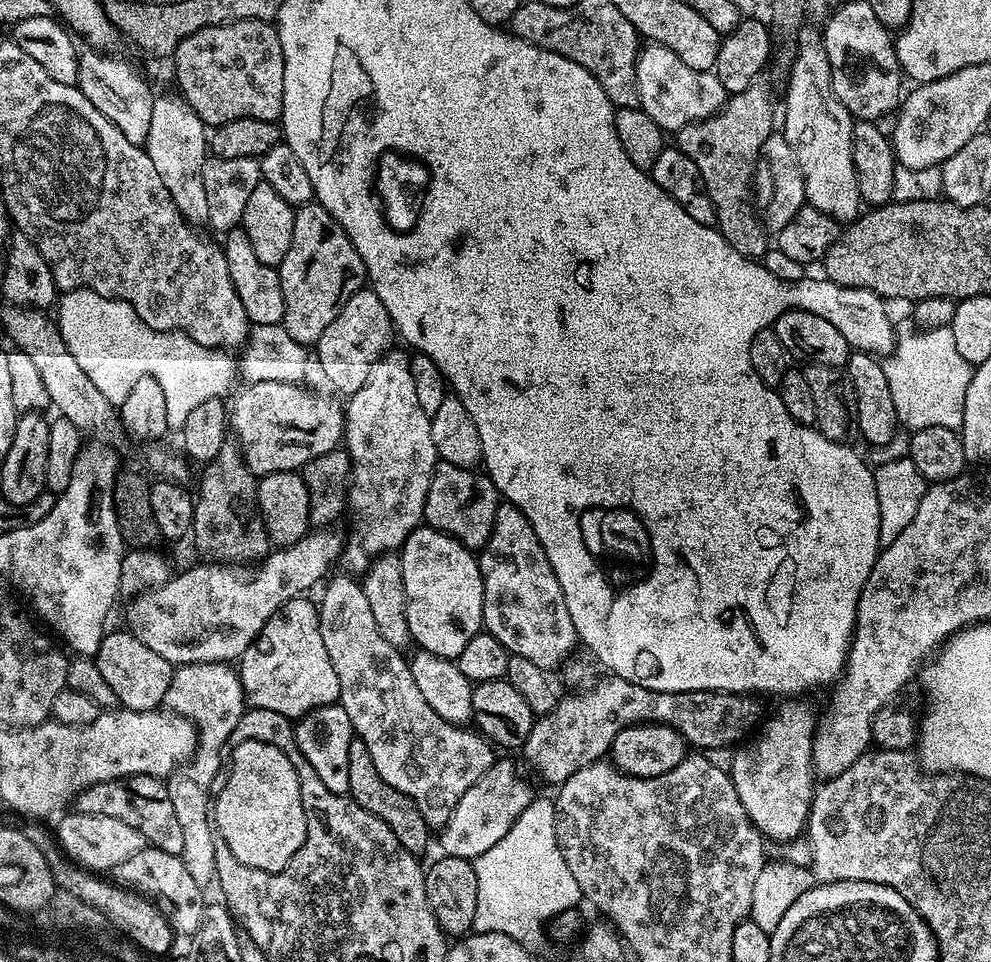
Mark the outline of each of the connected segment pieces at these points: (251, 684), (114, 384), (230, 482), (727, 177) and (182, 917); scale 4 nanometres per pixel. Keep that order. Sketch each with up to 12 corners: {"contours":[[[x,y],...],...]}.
{"contours":[[[287,600],[238,661],[247,703],[299,718],[340,699],[320,610]],[[88,288],[58,327],[114,406],[153,376],[168,427],[227,397],[238,364]],[[229,438],[203,472],[191,543],[248,566],[270,541],[256,473]],[[764,82],[729,95],[716,115],[682,126],[730,247],[763,258],[739,164],[774,130]],[[146,846],[119,864],[123,887],[195,937],[205,893],[181,857]]]}

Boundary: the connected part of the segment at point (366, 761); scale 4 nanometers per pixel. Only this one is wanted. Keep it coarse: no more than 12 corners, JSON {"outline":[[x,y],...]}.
{"outline":[[366,742],[350,744],[348,795],[414,854],[430,829],[414,798],[378,774]]}

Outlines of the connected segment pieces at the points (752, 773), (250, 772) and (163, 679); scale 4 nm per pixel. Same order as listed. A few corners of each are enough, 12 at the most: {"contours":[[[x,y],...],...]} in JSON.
{"contours":[[[796,703],[731,753],[738,802],[769,841],[801,835],[818,723]],[[235,743],[212,808],[225,847],[283,872],[308,838],[300,774]],[[127,630],[109,631],[98,670],[129,712],[155,712],[174,665]]]}

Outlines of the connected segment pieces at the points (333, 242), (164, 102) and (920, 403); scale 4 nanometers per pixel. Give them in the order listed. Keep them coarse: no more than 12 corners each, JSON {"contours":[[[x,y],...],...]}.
{"contours":[[[295,209],[283,326],[315,346],[368,271],[330,210]],[[183,99],[152,101],[146,151],[174,206],[207,225],[206,125]],[[951,327],[908,332],[883,361],[905,429],[959,429],[973,365]]]}

